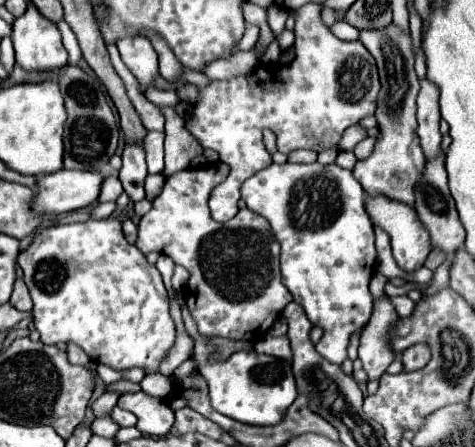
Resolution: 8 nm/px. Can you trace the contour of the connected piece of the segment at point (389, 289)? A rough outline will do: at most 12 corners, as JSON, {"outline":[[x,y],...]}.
{"outline":[[391,282],[385,285],[384,292],[389,297],[407,295],[416,285],[408,282],[396,287]]}

